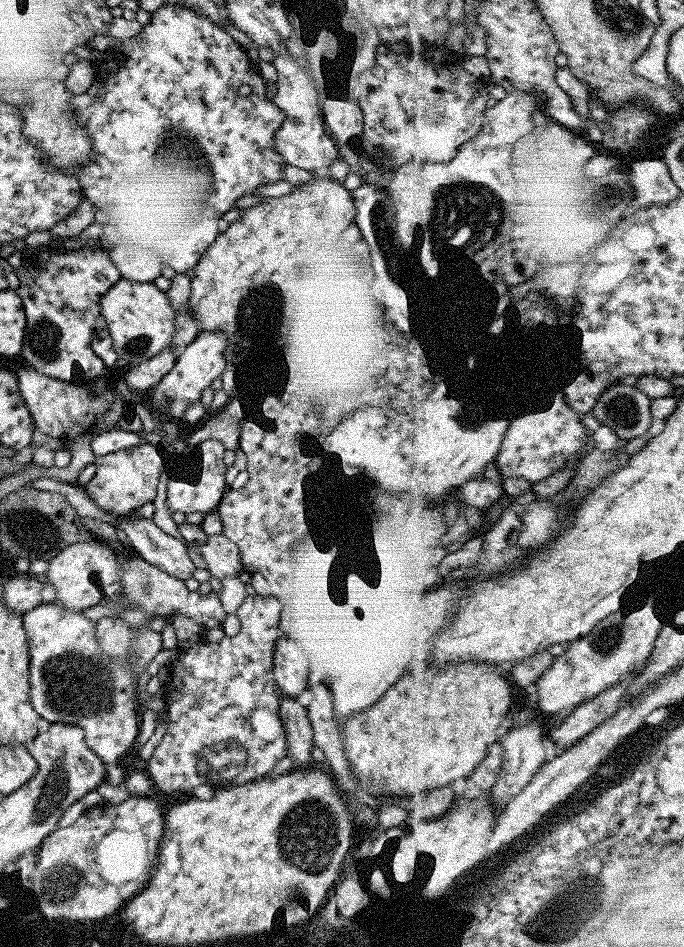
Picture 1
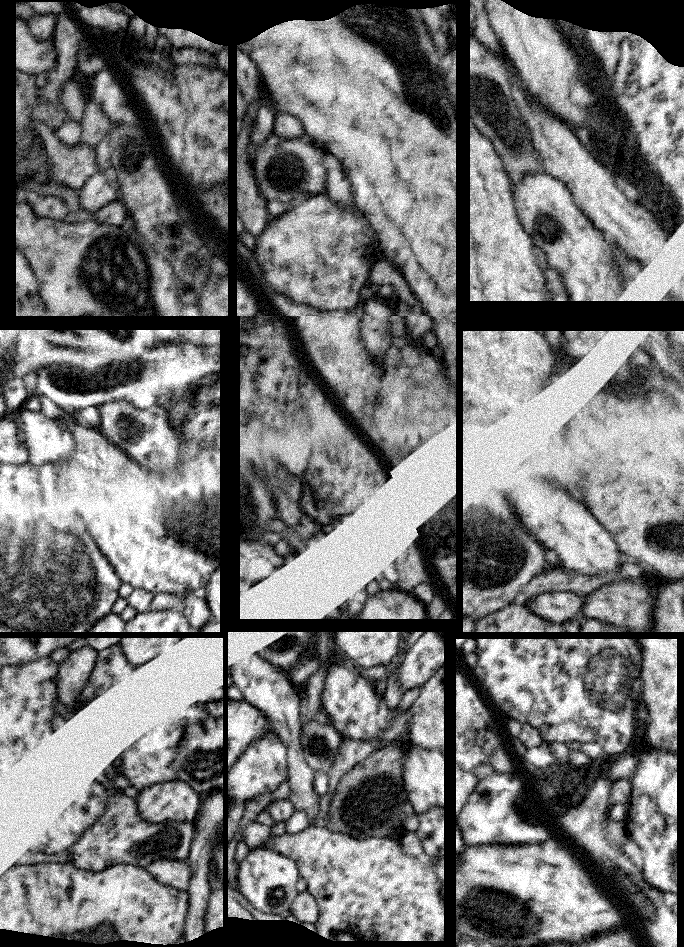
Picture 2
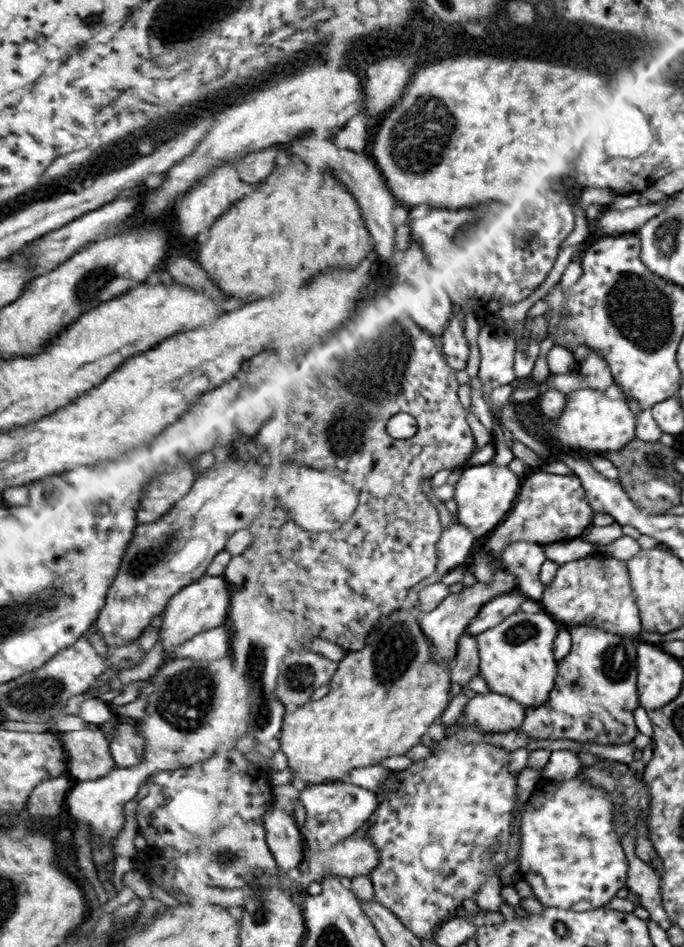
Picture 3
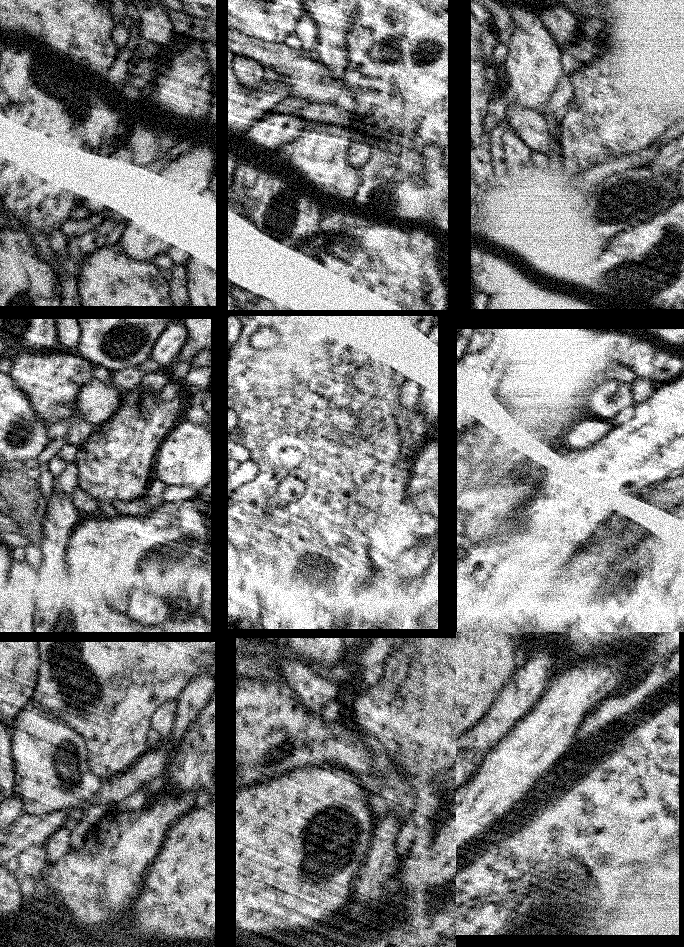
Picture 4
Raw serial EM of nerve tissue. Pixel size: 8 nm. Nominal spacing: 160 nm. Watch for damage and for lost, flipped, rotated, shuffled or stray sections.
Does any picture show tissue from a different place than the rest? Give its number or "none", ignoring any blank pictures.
none

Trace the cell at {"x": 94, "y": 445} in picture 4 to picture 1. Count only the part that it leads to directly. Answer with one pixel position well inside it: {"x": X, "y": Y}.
{"x": 126, "y": 479}

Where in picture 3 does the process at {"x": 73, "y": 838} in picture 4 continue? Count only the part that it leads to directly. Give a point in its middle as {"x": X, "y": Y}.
{"x": 674, "y": 244}

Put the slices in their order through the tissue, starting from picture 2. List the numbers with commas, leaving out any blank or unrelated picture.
2, 1, 3, 4

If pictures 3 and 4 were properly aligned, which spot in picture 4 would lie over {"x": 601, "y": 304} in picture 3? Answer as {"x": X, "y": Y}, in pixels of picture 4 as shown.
{"x": 117, "y": 693}

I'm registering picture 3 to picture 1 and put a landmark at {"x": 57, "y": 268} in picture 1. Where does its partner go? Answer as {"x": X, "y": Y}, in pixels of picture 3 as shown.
{"x": 594, "y": 720}

